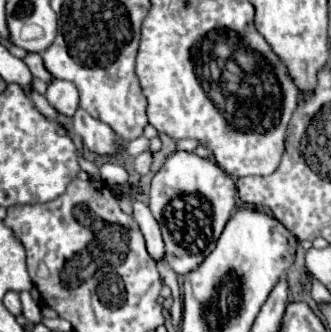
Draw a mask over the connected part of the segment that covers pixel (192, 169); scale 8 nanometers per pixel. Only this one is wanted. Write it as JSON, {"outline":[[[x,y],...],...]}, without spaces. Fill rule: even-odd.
{"outline":[[[174,150],[162,168],[152,178],[150,188],[150,210],[162,228],[162,238],[166,244],[166,260],[176,274],[186,274],[196,268],[208,252],[216,246],[224,224],[228,222],[232,210],[236,208],[236,184],[232,176],[228,176],[214,160],[200,158],[188,150]],[[180,194],[196,194],[208,200],[206,208],[182,208],[176,214],[176,208],[170,208],[172,198]]]}

